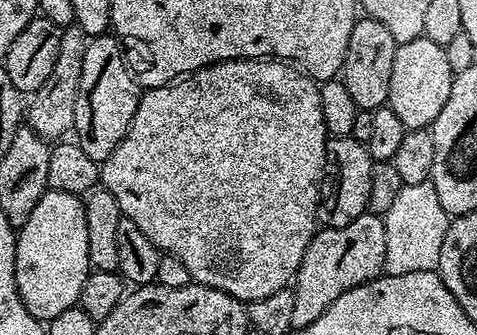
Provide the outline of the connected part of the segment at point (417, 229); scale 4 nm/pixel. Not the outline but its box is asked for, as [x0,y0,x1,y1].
[383,181,450,275]

